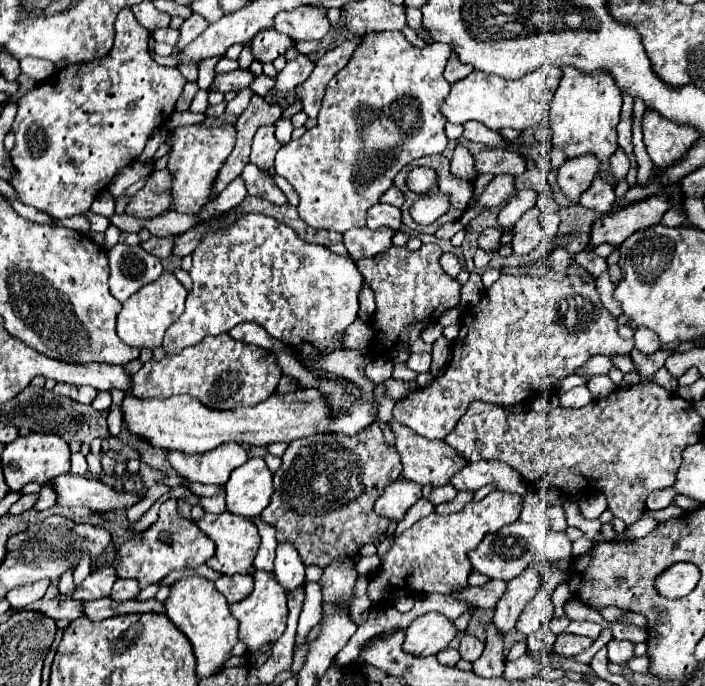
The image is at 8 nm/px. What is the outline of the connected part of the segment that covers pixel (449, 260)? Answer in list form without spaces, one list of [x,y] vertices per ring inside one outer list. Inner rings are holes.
[[[443,253],[439,260],[439,263],[445,273],[453,278],[456,278],[456,276],[462,269],[462,265],[457,257],[451,253]]]

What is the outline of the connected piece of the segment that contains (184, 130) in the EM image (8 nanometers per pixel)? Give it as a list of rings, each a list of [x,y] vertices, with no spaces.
[[[225,123],[221,127],[205,125],[185,125],[171,131],[171,151],[167,169],[171,171],[171,209],[179,213],[199,213],[213,195],[213,183],[235,147],[235,125]]]

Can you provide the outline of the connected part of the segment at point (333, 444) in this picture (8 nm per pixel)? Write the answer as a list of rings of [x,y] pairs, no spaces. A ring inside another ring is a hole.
[[[373,423],[371,427],[367,427],[367,431],[363,431],[363,433],[359,433],[359,435],[353,435],[353,437],[327,433],[327,435],[315,435],[315,437],[295,439],[295,441],[289,443],[287,451],[283,453],[283,457],[281,457],[281,467],[273,473],[273,487],[275,487],[275,491],[273,491],[273,497],[271,497],[269,507],[261,513],[261,519],[263,519],[265,523],[271,523],[271,527],[277,529],[277,535],[275,535],[275,537],[277,537],[277,543],[291,543],[291,545],[299,551],[299,555],[301,555],[301,559],[303,559],[303,565],[327,567],[327,565],[329,565],[333,559],[337,559],[337,557],[355,555],[361,545],[371,543],[371,541],[377,541],[377,535],[379,535],[381,531],[387,531],[387,525],[389,525],[389,523],[387,523],[387,519],[375,515],[373,503],[375,503],[375,499],[381,495],[381,491],[383,491],[389,483],[393,483],[395,479],[399,479],[399,477],[401,477],[401,461],[399,461],[399,455],[397,455],[397,451],[395,451],[395,447],[391,447],[391,445],[385,443],[383,431],[381,431],[381,427],[379,427],[377,423]]]

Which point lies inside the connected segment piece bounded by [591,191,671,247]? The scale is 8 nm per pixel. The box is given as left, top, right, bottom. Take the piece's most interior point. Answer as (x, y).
(614, 229)

